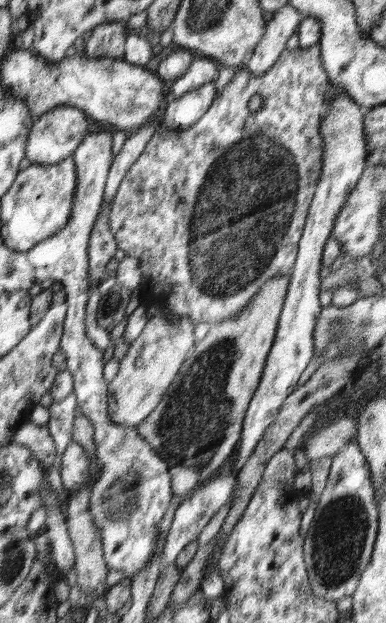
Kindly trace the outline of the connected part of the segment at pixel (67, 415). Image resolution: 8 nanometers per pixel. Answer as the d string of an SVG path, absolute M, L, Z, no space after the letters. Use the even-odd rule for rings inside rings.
M71 392L61 402L54 401L47 410L51 415L47 427L50 430L49 435L53 437L53 443L55 443L55 450L57 451L57 458L55 458L52 465L59 468L61 467L63 453L72 441L74 421L79 414L75 394Z

